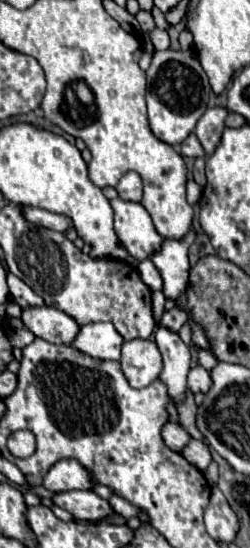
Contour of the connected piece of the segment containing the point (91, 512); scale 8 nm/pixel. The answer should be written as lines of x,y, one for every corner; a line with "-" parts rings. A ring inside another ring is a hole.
61,491
53,495
53,503
69,511
75,519
99,521
111,515
109,503
97,497
93,491

